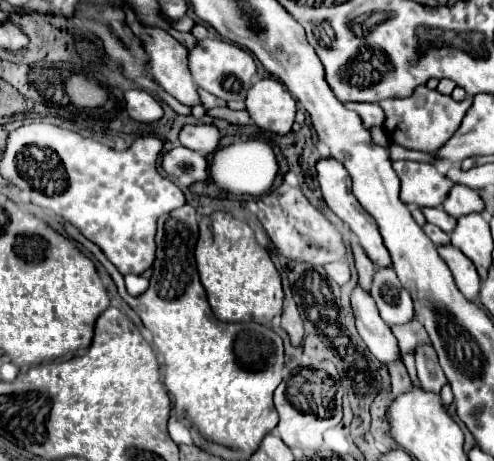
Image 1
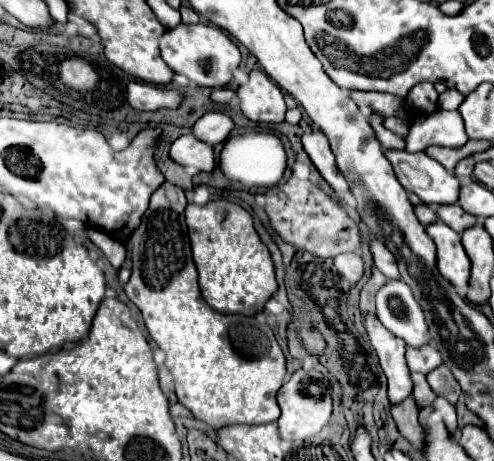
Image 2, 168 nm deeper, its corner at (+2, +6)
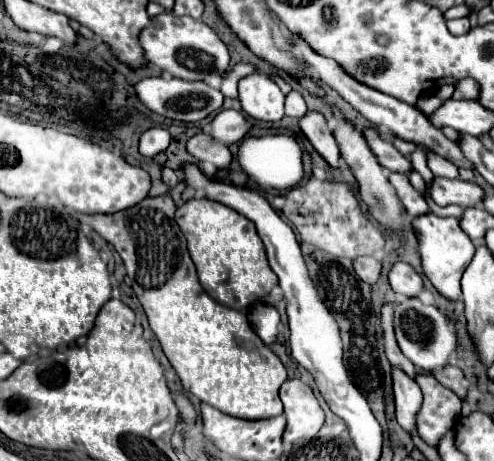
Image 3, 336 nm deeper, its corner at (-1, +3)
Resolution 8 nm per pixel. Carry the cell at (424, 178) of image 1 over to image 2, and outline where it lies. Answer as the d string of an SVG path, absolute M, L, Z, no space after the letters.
M385 150L397 180L407 192L417 194L425 204L455 204L459 194L459 180L429 158L425 152L411 154L407 150Z

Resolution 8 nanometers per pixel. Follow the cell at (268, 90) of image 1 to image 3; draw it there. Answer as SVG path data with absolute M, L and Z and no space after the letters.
M262 73L242 77L238 83L242 111L260 121L280 121L284 117L284 93Z

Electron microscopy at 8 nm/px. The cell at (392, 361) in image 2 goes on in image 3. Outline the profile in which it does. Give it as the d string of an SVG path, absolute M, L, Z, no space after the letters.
M392 367L394 379L394 397L396 397L396 421L408 433L416 431L416 415L422 403L422 391L414 379L402 373L398 367Z

